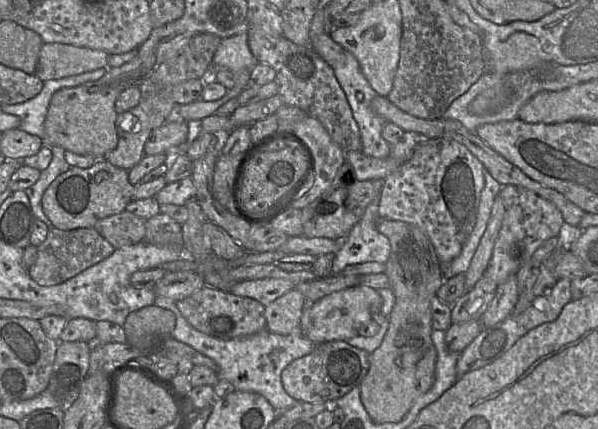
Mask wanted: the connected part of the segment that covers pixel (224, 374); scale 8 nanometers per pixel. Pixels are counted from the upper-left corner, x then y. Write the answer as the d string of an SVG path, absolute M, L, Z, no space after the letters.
M157 296L154 305L174 313L176 325L172 337L214 360L219 366L219 379L229 381L235 390L262 395L278 413L288 410L299 403L284 390L281 373L292 361L310 354L317 346L301 331L291 335L279 335L265 328L253 335L221 340L193 328L179 311L175 301Z

